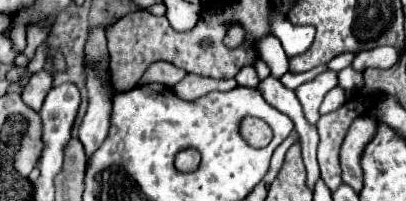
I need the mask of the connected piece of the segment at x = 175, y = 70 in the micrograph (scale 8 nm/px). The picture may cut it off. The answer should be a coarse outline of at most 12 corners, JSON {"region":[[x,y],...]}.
{"region":[[157,61],[139,85],[163,83],[173,87],[187,73],[173,63]]}

